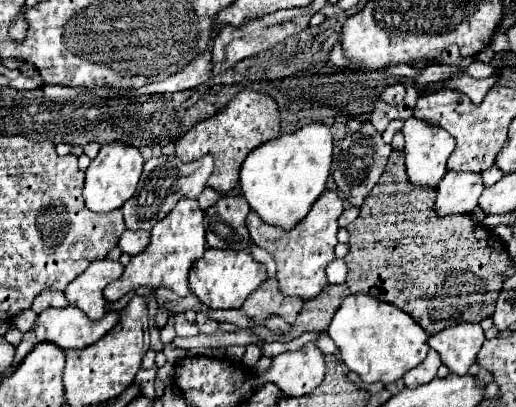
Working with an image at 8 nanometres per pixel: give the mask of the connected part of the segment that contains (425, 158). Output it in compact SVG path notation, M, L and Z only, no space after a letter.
M416 119L404 121L402 133L406 139L408 181L434 189L446 175L446 159L454 149L454 139L448 131L436 129L436 125L424 125L424 121Z

